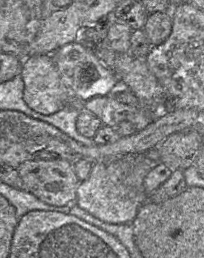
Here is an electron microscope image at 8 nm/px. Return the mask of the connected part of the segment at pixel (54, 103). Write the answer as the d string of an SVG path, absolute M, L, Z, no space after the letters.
M51 54L30 55L23 60L23 98L35 112L52 115L69 103L72 95L63 84Z

